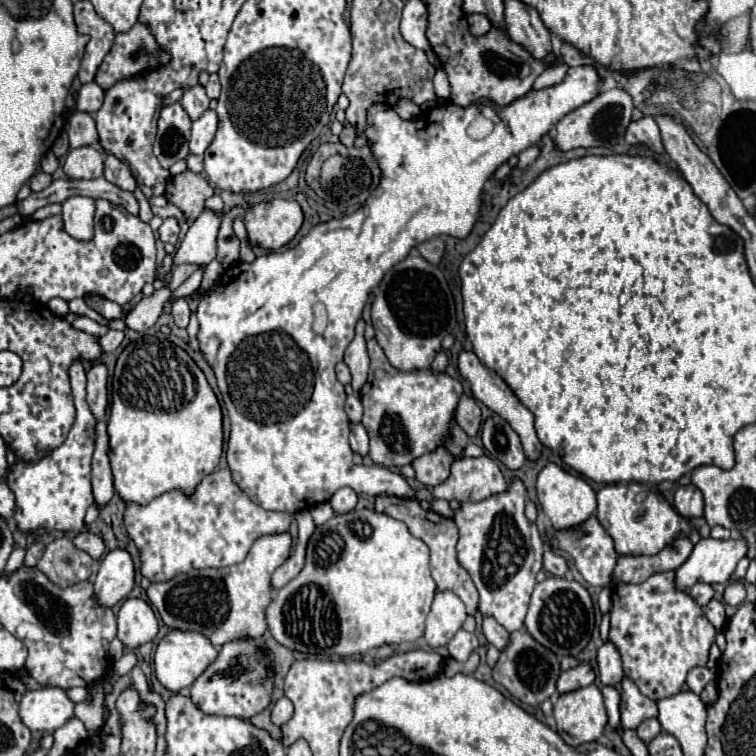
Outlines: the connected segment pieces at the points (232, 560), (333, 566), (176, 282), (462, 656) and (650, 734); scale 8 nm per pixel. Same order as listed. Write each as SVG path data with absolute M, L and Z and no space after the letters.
M216 469L204 481L198 485L192 497L180 493L180 491L170 491L164 493L156 499L152 499L148 505L126 505L124 513L124 525L128 535L134 539L136 547L140 549L142 557L142 575L148 577L152 583L162 583L170 581L174 575L188 573L190 569L206 569L206 567L228 567L236 565L246 559L252 543L262 537L262 535L272 535L272 533L282 533L288 531L292 521L290 513L276 513L276 511L266 511L260 505L254 505L244 491L232 481L230 469Z
M354 509L344 515L334 515L318 525L306 547L306 563L298 577L278 589L266 607L266 623L274 639L308 655L362 655L380 645L398 645L402 641L416 641L424 635L424 619L430 609L436 583L430 577L428 547L416 539L408 527L374 509Z
M178 265L178 267L174 267L172 269L172 279L168 281L168 289L170 291L178 289L190 277L190 273L194 273L196 269L198 269L198 265Z
M460 629L448 643L448 651L450 657L454 657L456 661L466 661L470 657L470 653L478 647L478 639L474 633L468 633L464 629Z
M648 719L648 721L644 721L636 731L638 731L638 737L640 737L644 743L650 743L662 729L660 729L658 719Z

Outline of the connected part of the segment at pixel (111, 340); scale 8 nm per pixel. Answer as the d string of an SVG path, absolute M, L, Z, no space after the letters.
M110 329L106 335L100 335L96 341L102 347L102 351L114 351L122 343L122 339L124 339L122 331L112 331Z

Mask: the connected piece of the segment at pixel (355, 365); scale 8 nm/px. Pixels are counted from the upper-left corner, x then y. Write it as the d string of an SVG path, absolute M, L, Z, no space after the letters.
M364 319L358 321L356 325L356 337L352 339L352 343L348 345L346 353L344 353L344 361L350 367L352 373L352 387L354 391L360 391L360 385L364 385L366 377L368 377L368 351L366 348L366 339L364 339Z

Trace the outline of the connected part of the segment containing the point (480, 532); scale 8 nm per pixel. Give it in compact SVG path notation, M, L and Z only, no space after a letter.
M512 479L508 489L490 495L478 503L464 501L454 511L458 527L458 563L470 573L480 603L480 613L492 615L506 631L522 629L528 611L528 601L536 585L536 573L542 569L544 543L538 527L524 515L526 487L520 479Z

